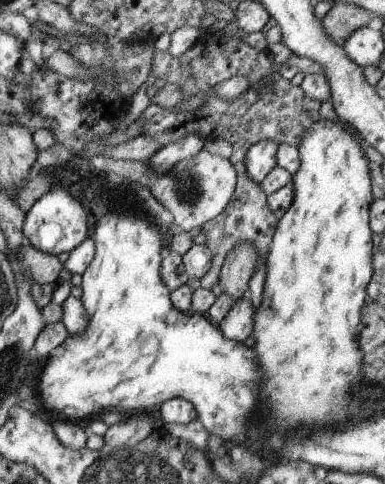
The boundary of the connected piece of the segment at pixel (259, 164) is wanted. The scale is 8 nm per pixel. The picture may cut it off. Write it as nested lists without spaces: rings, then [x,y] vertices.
[[[265,138],[247,149],[244,165],[247,175],[254,183],[259,184],[264,176],[276,166],[276,151],[278,151],[278,145]]]

